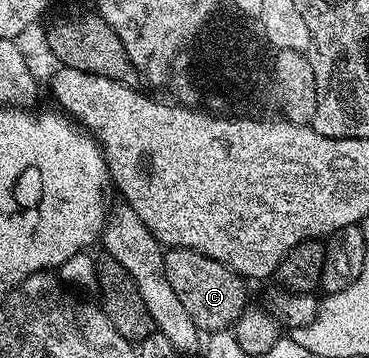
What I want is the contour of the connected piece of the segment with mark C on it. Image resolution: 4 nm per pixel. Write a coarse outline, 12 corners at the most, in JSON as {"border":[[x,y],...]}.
{"border":[[181,246],[164,251],[170,288],[201,332],[235,327],[245,279]]}

